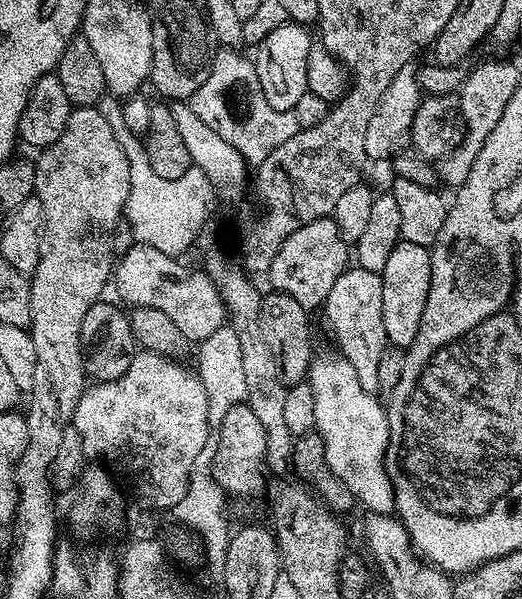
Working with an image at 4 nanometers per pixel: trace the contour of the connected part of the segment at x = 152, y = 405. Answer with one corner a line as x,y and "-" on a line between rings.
135,353
127,371
111,382
87,385
76,404
72,429
82,441
87,459
101,460
121,481
125,489
146,510
173,511
189,490
189,473
205,441
212,436
208,418
208,399
193,369
185,370
181,361
162,354

